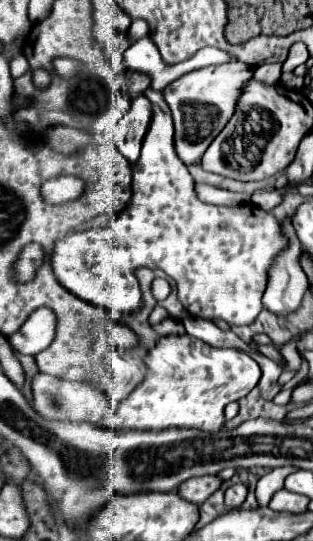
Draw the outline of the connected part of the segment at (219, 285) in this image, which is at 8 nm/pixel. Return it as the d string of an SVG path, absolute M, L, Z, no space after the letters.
M154 109L150 129L142 143L142 155L134 163L134 199L118 215L112 225L96 227L82 233L72 233L56 243L52 255L52 269L58 281L78 299L106 309L112 317L138 313L142 303L142 291L134 269L162 269L178 285L178 299L190 315L202 319L224 319L228 325L248 325L262 311L262 293L268 283L268 269L272 267L278 253L282 253L290 241L282 235L280 221L260 209L254 203L244 203L238 207L208 205L196 199L192 177L186 165L178 159L174 151L174 125L172 115Z

